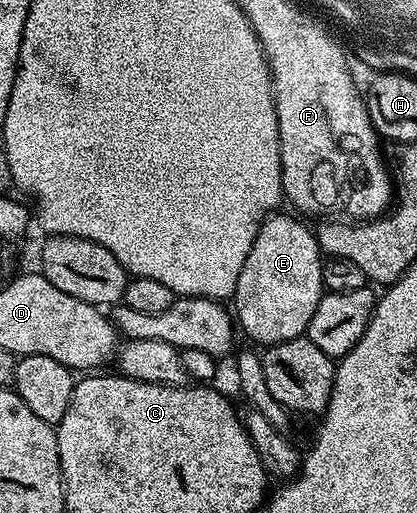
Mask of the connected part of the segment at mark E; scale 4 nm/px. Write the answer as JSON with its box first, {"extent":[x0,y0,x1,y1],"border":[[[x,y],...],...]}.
{"extent":[232,212,324,347],"border":[[[275,212],[262,223],[260,232],[256,232],[256,240],[248,252],[248,260],[244,260],[244,268],[236,280],[236,288],[232,299],[232,310],[236,315],[237,325],[254,342],[262,342],[263,347],[273,346],[276,342],[287,342],[305,335],[308,324],[312,320],[312,312],[316,312],[316,304],[322,299],[322,264],[324,255],[318,245],[318,235],[309,230],[303,219],[289,218],[283,212]]]}

